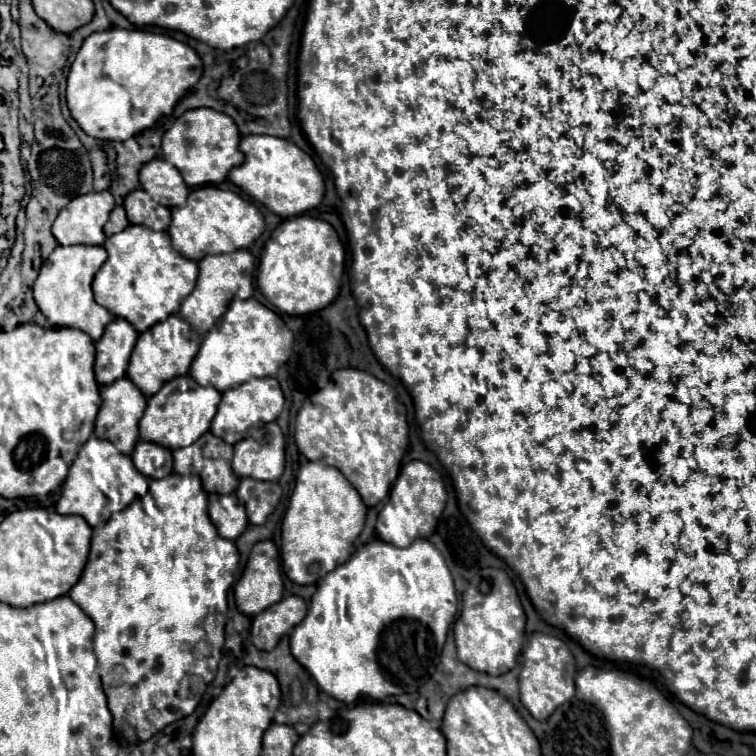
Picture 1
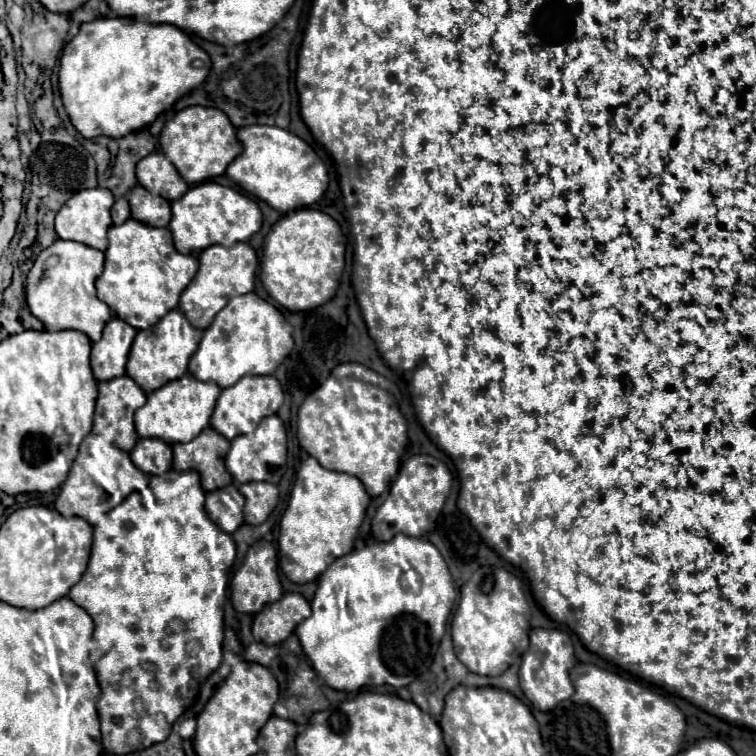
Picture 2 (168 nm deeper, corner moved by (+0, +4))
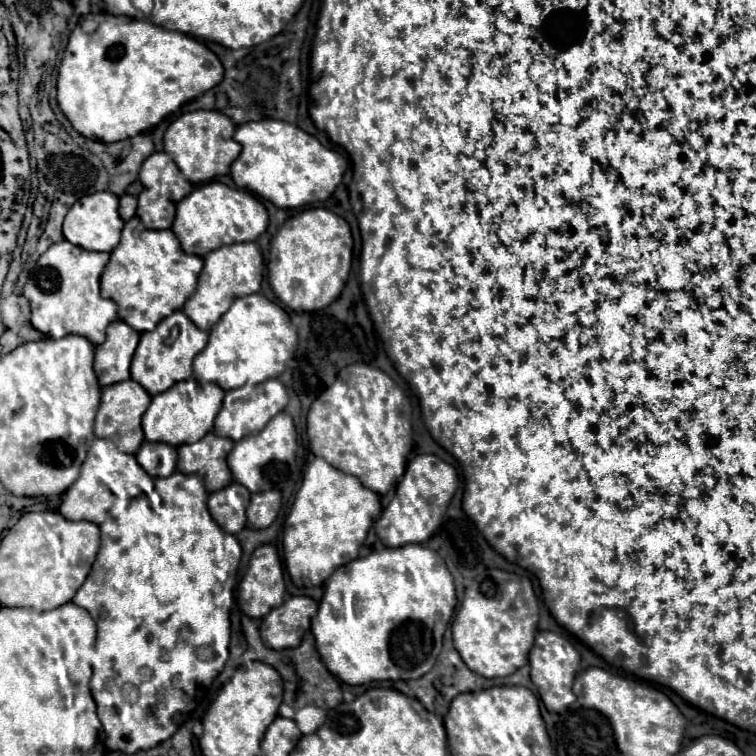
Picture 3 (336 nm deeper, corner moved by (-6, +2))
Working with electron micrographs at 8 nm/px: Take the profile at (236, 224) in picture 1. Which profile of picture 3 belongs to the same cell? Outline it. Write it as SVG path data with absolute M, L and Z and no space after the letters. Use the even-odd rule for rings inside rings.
M211 181L177 203L177 215L171 229L179 237L185 253L203 257L223 245L255 241L267 229L267 223L267 209L257 197L241 189L231 189L219 181Z

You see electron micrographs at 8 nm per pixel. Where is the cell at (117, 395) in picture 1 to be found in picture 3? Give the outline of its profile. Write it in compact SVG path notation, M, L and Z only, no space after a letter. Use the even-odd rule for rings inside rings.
M133 379L103 387L101 405L95 417L95 435L101 439L113 439L119 445L119 449L125 453L135 453L139 445L145 441L141 429L141 417L147 411L149 403L151 403L151 395Z

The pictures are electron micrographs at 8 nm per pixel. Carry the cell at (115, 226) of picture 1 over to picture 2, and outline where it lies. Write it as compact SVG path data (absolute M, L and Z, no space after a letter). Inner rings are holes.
M121 197L121 199L115 201L111 215L113 215L113 223L115 225L121 225L121 223L125 223L129 219L129 203L127 203L125 197Z

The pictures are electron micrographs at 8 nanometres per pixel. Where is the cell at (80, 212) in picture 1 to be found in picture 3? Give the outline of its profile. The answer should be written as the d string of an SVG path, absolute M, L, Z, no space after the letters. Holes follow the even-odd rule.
M95 191L91 195L81 197L67 213L63 223L63 235L73 245L79 245L87 251L103 251L111 253L115 245L119 243L119 235L123 229L123 219L117 213L119 209L119 197L115 197L111 191Z

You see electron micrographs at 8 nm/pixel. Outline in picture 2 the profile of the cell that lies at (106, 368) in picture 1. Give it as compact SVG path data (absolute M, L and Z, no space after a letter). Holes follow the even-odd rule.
M113 317L105 329L101 341L91 347L91 369L97 381L109 381L117 375L125 375L125 363L137 329L129 327L123 319Z

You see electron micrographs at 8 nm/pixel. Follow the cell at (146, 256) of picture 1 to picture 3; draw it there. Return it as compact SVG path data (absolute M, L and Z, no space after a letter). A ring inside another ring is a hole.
M133 217L125 223L117 251L111 251L111 259L101 275L101 297L115 301L119 319L127 321L135 331L151 331L163 317L185 305L187 297L191 297L197 287L201 269L203 259L183 253L171 229L145 229L139 217Z

